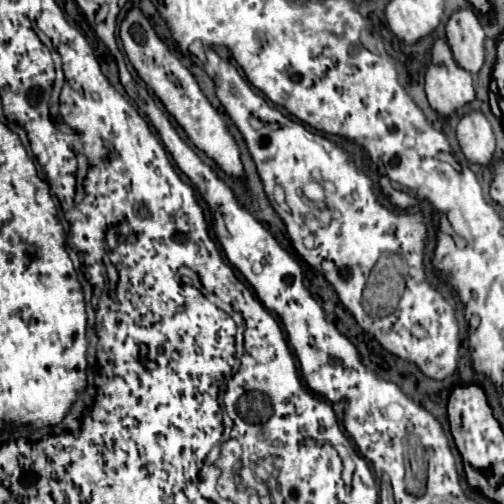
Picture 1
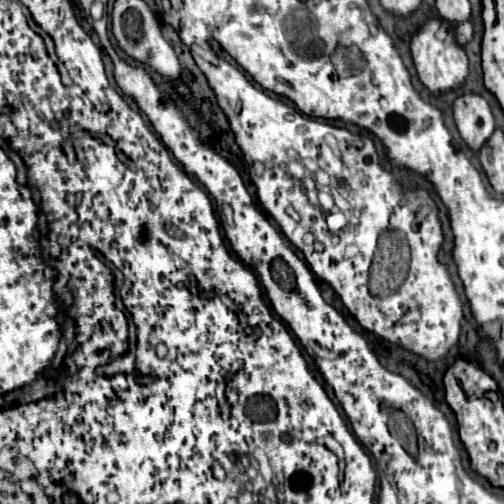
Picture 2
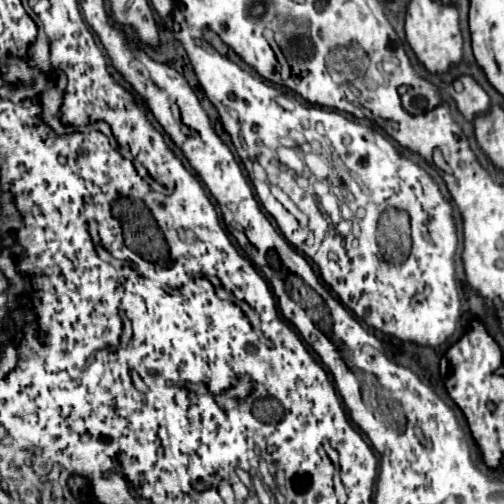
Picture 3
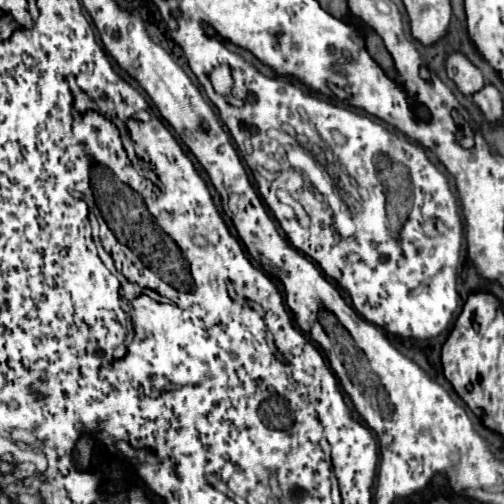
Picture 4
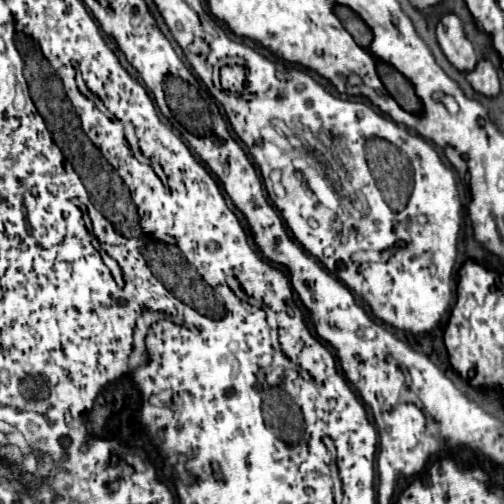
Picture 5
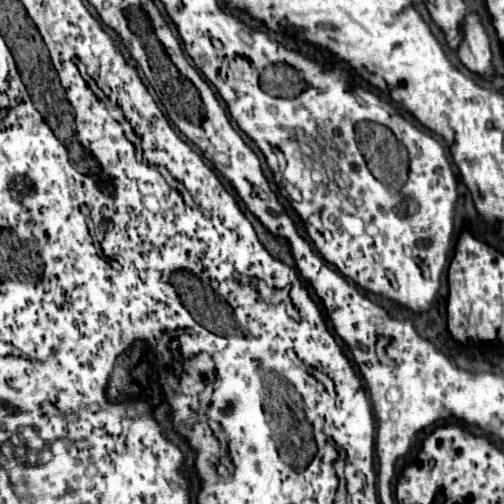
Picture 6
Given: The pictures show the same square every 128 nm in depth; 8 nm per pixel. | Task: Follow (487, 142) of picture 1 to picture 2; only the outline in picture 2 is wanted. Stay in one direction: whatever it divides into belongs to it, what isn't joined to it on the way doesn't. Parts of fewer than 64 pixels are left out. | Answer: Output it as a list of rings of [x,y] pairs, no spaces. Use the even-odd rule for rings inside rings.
[[[464,94],[454,102],[454,122],[472,152],[480,152],[496,128],[488,102],[478,94]]]

